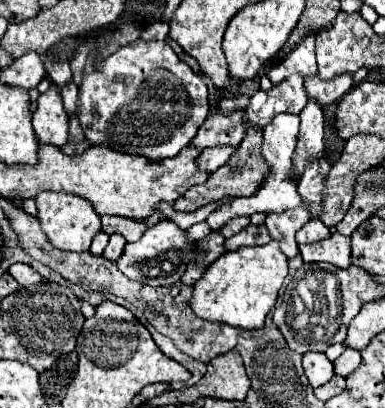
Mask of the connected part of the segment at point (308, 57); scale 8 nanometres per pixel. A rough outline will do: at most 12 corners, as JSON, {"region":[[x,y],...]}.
{"region":[[308,36],[284,62],[270,70],[276,86],[292,74],[318,72],[314,36]]}

